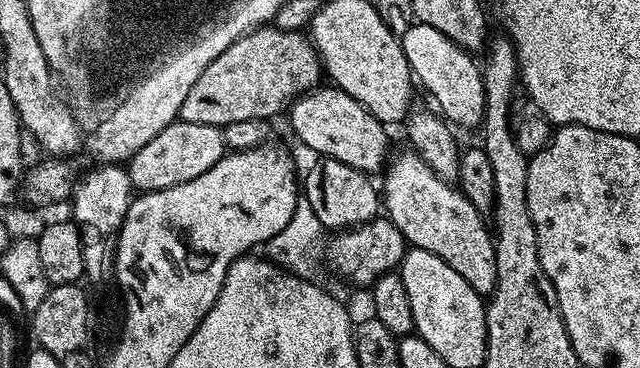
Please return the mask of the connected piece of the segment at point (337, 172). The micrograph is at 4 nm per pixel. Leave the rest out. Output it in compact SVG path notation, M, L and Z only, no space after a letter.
M324 157L316 162L306 175L304 172L303 198L311 201L311 209L315 209L315 217L319 217L322 228L348 229L378 218L379 187L369 180L372 178L366 172L351 169L351 165L343 165L343 161Z

